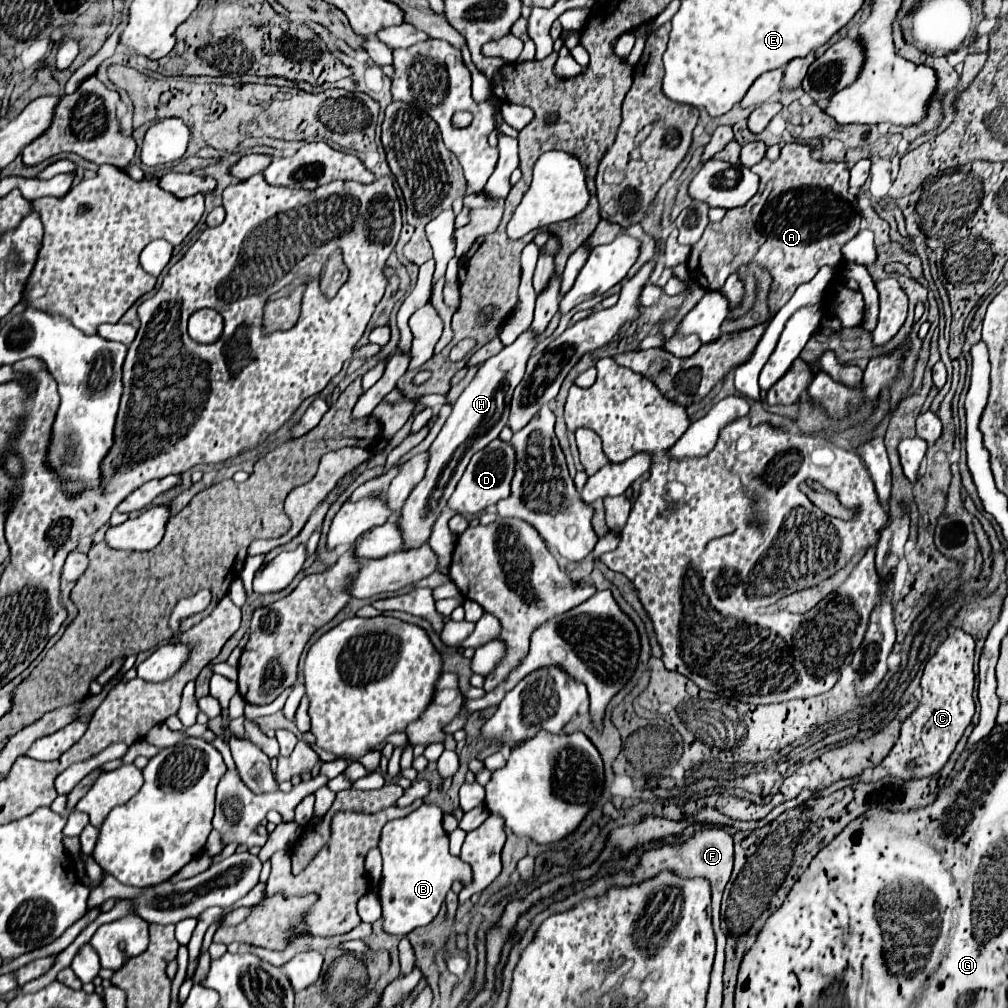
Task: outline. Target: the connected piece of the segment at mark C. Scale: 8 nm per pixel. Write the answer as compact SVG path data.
M957 629L953 635L949 635L941 643L937 653L927 661L923 669L923 677L921 677L923 699L919 707L903 723L901 737L893 745L891 753L883 759L881 765L867 769L859 777L849 779L849 785L859 783L859 781L863 783L879 781L887 775L899 777L903 781L923 779L943 769L943 765L949 761L949 755L955 751L957 741L963 737L963 731L967 729L967 725L971 723L971 717L975 714L974 657L975 640L961 629Z

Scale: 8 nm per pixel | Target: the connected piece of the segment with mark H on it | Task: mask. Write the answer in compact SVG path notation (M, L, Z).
M529 329L523 331L511 345L503 347L501 353L493 355L479 367L475 379L455 401L453 413L445 421L437 439L431 443L431 457L427 459L425 479L415 487L415 491L407 499L401 519L399 519L399 527L403 529L407 549L421 547L423 543L427 543L431 527L433 527L435 519L439 517L439 513L443 511L447 499L451 497L471 455L477 453L479 449L485 449L495 437L499 437L501 429L507 423L507 405L511 405L513 391L519 385L519 381L523 379L525 363L535 345L537 345L535 333L531 333Z

